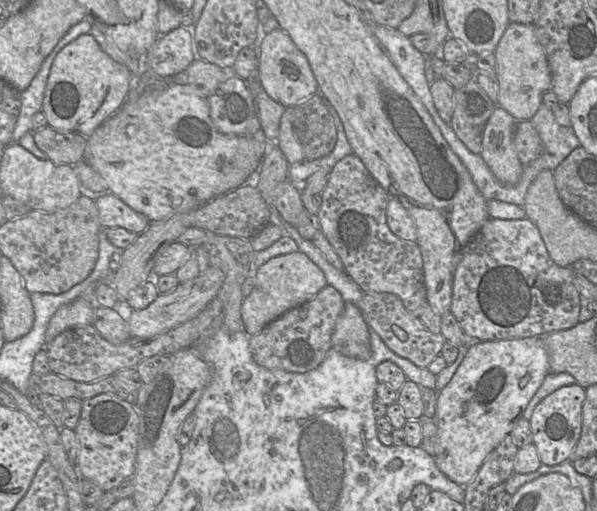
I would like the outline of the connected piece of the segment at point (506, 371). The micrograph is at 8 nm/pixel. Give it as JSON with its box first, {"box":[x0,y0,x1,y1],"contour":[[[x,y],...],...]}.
{"box":[435,336,549,487],"contour":[[[542,336],[471,341],[448,384],[437,395],[435,463],[449,479],[465,487],[490,453],[511,434],[549,373]]]}

